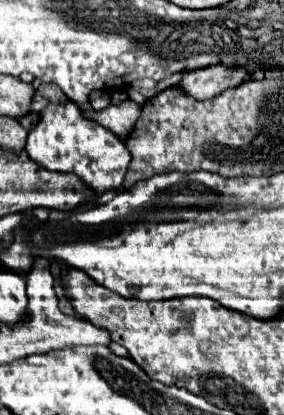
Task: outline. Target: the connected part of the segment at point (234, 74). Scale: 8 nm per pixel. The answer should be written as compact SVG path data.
M211 65L211 69L197 69L185 73L181 79L181 87L187 95L203 101L223 93L229 87L237 87L245 81L247 71L243 67L227 67L227 65Z

